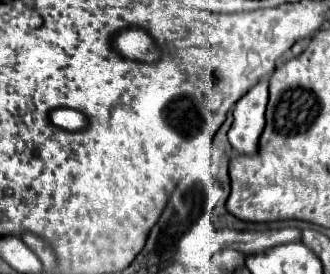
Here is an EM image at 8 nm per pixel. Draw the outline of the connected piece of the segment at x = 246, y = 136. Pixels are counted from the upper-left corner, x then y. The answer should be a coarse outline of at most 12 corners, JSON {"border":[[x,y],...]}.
{"border":[[267,79],[235,105],[229,143],[237,153],[259,151],[265,127]]}

